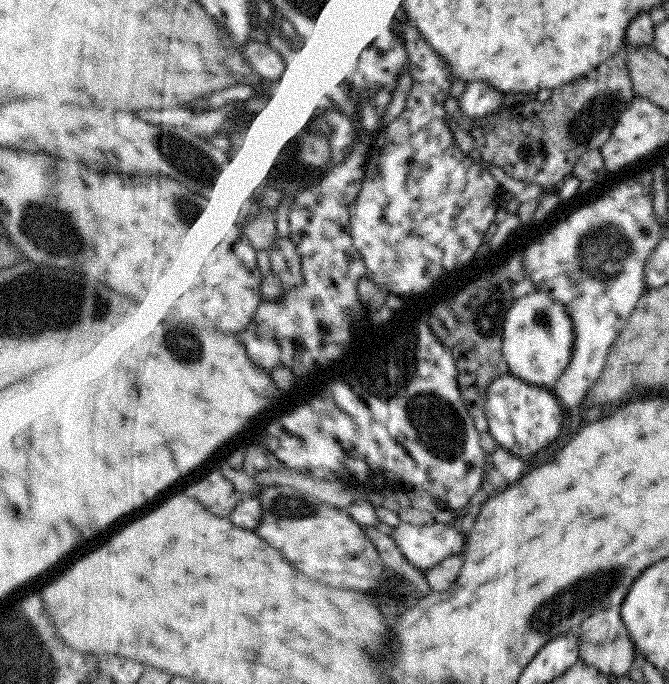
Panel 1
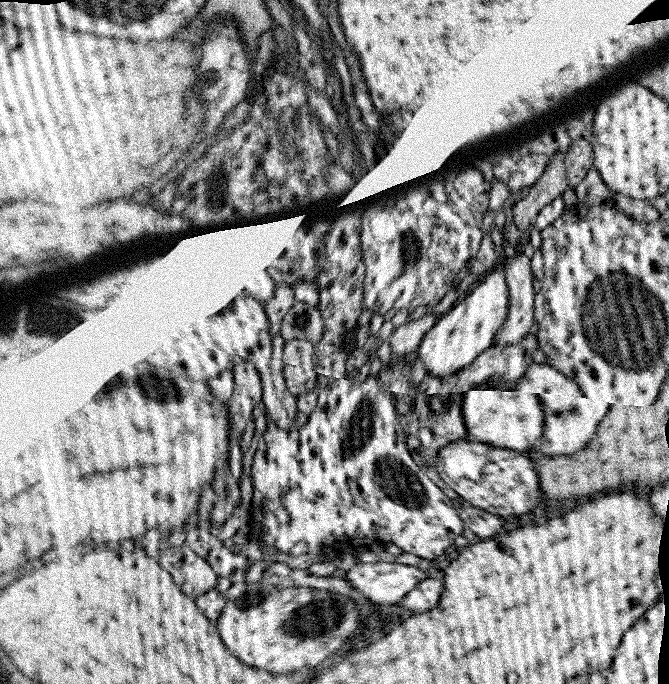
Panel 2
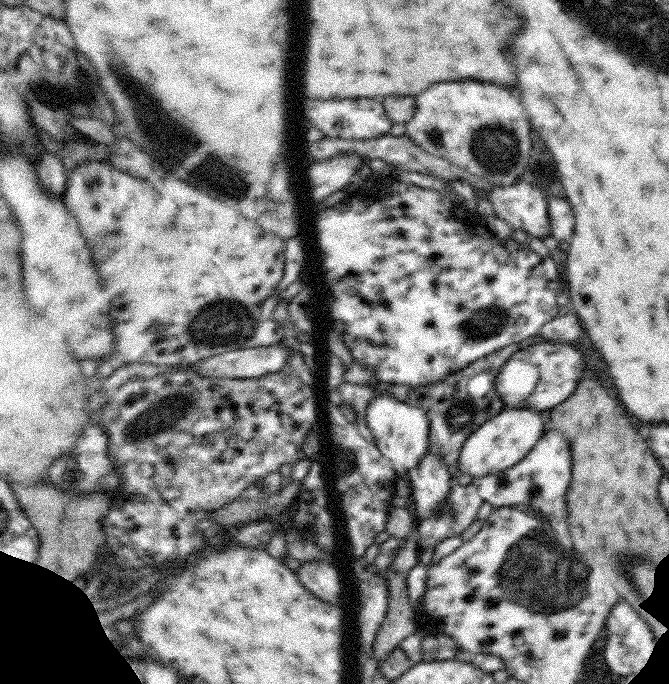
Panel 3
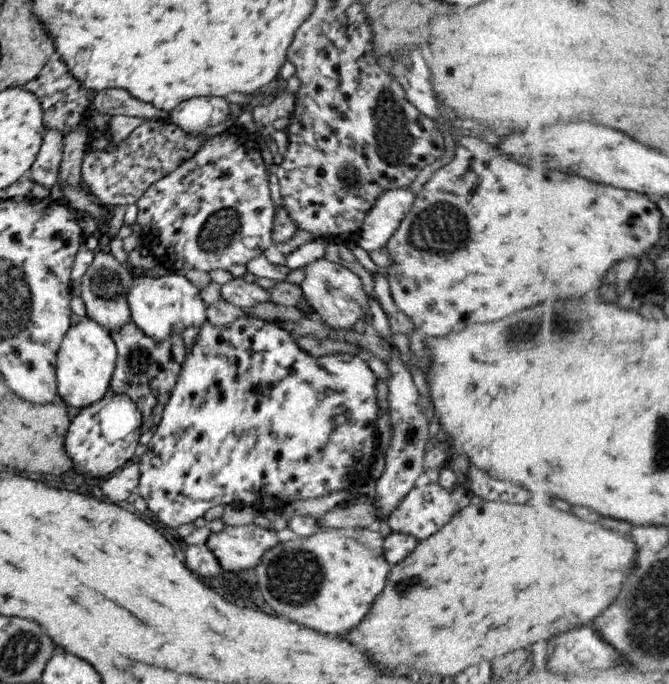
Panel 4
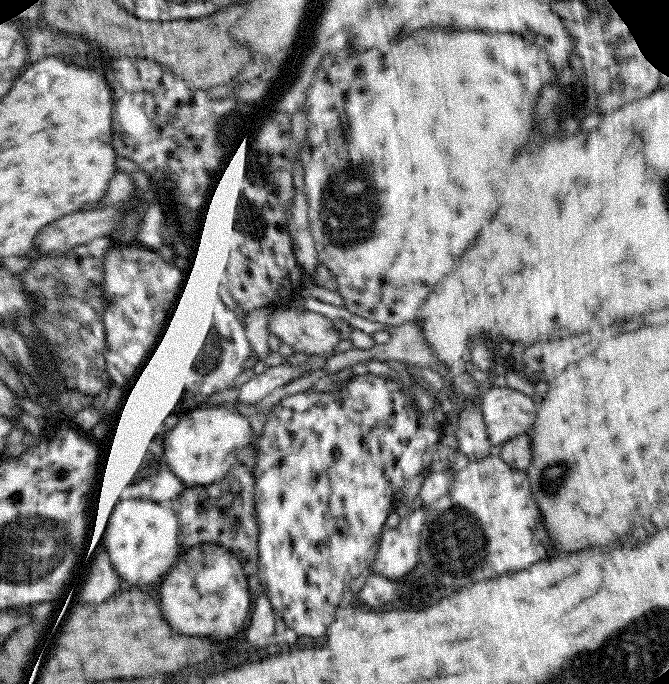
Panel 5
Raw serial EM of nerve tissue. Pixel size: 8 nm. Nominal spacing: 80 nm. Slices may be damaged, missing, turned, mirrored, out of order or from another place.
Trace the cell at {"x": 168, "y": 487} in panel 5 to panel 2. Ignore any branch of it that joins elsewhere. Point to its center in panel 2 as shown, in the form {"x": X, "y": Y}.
{"x": 520, "y": 275}

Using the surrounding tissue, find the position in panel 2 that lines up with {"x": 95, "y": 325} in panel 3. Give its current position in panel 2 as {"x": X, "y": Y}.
{"x": 96, "y": 227}

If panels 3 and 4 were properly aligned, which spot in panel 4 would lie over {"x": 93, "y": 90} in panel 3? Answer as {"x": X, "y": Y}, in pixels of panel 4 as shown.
{"x": 643, "y": 297}

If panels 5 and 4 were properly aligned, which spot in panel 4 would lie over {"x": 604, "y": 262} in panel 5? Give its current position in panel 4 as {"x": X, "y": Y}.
{"x": 578, "y": 436}

